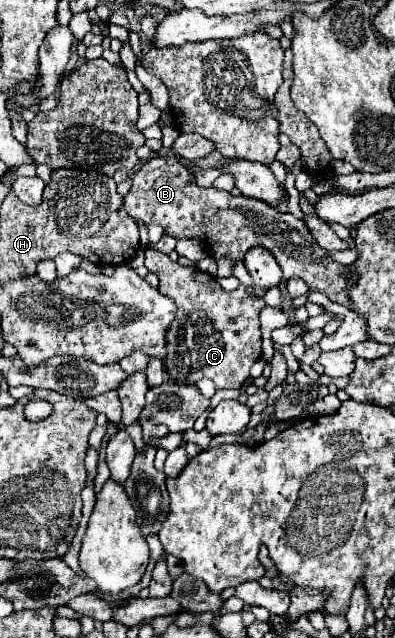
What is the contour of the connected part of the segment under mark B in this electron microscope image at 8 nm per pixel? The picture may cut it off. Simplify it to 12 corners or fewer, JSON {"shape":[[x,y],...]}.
{"shape":[[175,155],[139,163],[125,211],[215,261],[261,245],[285,279],[347,307],[339,265],[291,213],[197,187]]}

